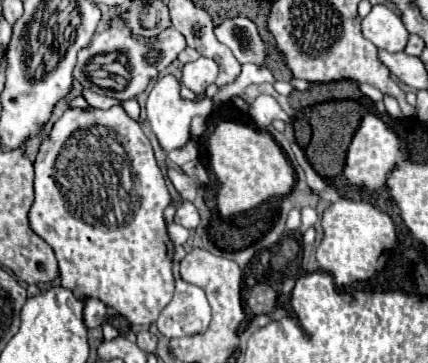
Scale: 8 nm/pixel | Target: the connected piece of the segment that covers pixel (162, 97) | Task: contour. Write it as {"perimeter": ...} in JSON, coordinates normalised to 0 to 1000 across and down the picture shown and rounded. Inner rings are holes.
{"perimeter":[[[381,204],[376,215],[367,215],[367,226],[357,231],[348,270],[343,270],[343,325],[348,325],[353,358],[362,364],[371,397],[386,419],[418,408],[442,386],[442,336],[451,320],[488,309],[488,275],[479,275],[479,281],[432,275],[432,270],[423,270],[418,248],[423,248],[423,226],[404,204]]]}

